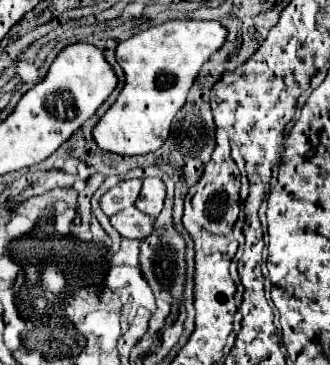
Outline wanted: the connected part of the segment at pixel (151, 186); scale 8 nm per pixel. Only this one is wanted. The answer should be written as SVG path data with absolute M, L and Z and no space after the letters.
M146 178L142 184L142 192L136 200L136 208L140 212L146 212L148 216L158 216L164 204L164 196L166 196L166 186L160 178Z

